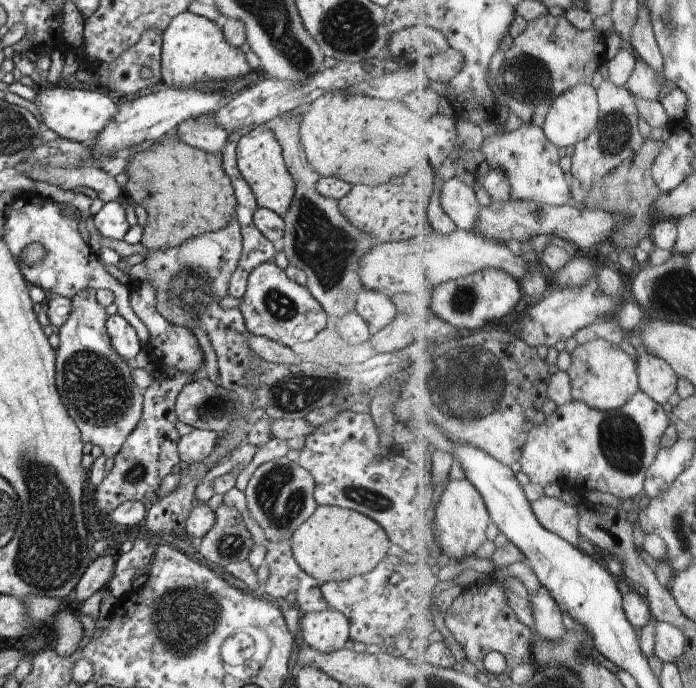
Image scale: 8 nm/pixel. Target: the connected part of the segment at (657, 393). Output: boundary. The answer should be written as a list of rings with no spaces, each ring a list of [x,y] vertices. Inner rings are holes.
[[[645,347],[638,351],[637,361],[641,368],[642,389],[662,404],[670,402],[670,398],[679,392],[680,374],[664,356],[654,354]]]

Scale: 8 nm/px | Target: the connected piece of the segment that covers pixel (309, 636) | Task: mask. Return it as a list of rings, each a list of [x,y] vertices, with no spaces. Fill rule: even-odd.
[[[336,609],[302,615],[299,626],[302,642],[320,652],[336,652],[348,642],[349,620]]]

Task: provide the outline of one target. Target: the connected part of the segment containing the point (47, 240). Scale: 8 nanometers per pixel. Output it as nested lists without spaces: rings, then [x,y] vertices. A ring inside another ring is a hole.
[[[34,192],[21,193],[15,196],[6,207],[4,217],[4,242],[12,256],[19,263],[20,272],[22,272],[23,277],[30,286],[40,286],[48,295],[60,295],[69,299],[74,298],[76,292],[86,288],[94,288],[96,291],[106,289],[113,292],[115,296],[114,303],[118,309],[117,313],[134,328],[142,348],[147,348],[149,330],[130,306],[130,288],[112,277],[98,260],[97,253],[91,249],[88,243],[84,242],[80,235],[80,230],[78,230],[78,224],[80,224],[81,220],[80,216],[64,214],[60,203]],[[28,244],[44,246],[46,256],[44,256],[42,262],[38,262],[34,266],[28,266],[28,264],[22,262],[22,250]]]

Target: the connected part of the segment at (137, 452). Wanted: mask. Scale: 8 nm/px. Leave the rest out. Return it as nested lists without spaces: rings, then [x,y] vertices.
[[[177,372],[174,377],[155,380],[152,386],[143,391],[142,418],[122,450],[116,454],[114,467],[93,492],[95,505],[102,514],[110,514],[128,501],[153,505],[159,499],[158,488],[162,484],[162,478],[173,472],[181,461],[178,454],[181,435],[176,428],[179,418],[176,416],[175,402],[182,388],[194,379],[194,374]]]

